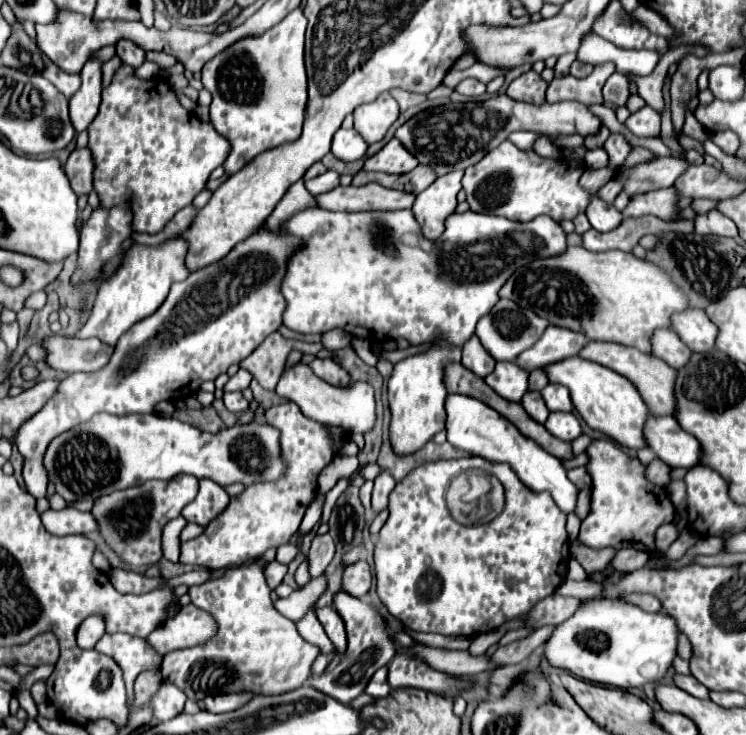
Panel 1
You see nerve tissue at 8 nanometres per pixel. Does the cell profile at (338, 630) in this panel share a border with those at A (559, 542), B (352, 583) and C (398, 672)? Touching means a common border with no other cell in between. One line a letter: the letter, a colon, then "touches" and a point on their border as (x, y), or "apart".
A: apart
B: apart
C: apart

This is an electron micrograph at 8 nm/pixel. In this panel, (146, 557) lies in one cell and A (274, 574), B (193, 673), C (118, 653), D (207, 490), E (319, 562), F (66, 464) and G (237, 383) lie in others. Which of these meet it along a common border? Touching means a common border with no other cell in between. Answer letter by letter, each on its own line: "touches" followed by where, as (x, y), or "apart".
A: apart
B: apart
C: apart
D: touches (192, 500)
E: apart
F: touches (149, 480)
G: apart

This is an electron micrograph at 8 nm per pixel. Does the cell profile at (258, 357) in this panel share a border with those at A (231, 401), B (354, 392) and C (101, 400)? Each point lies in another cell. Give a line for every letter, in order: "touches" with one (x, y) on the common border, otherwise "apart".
A: apart
B: touches (278, 380)
C: touches (260, 344)

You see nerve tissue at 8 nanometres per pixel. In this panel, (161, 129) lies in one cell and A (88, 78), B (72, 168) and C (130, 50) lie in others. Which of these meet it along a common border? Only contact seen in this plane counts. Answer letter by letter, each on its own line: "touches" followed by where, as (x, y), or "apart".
A: touches (98, 109)
B: touches (94, 165)
C: touches (129, 65)

